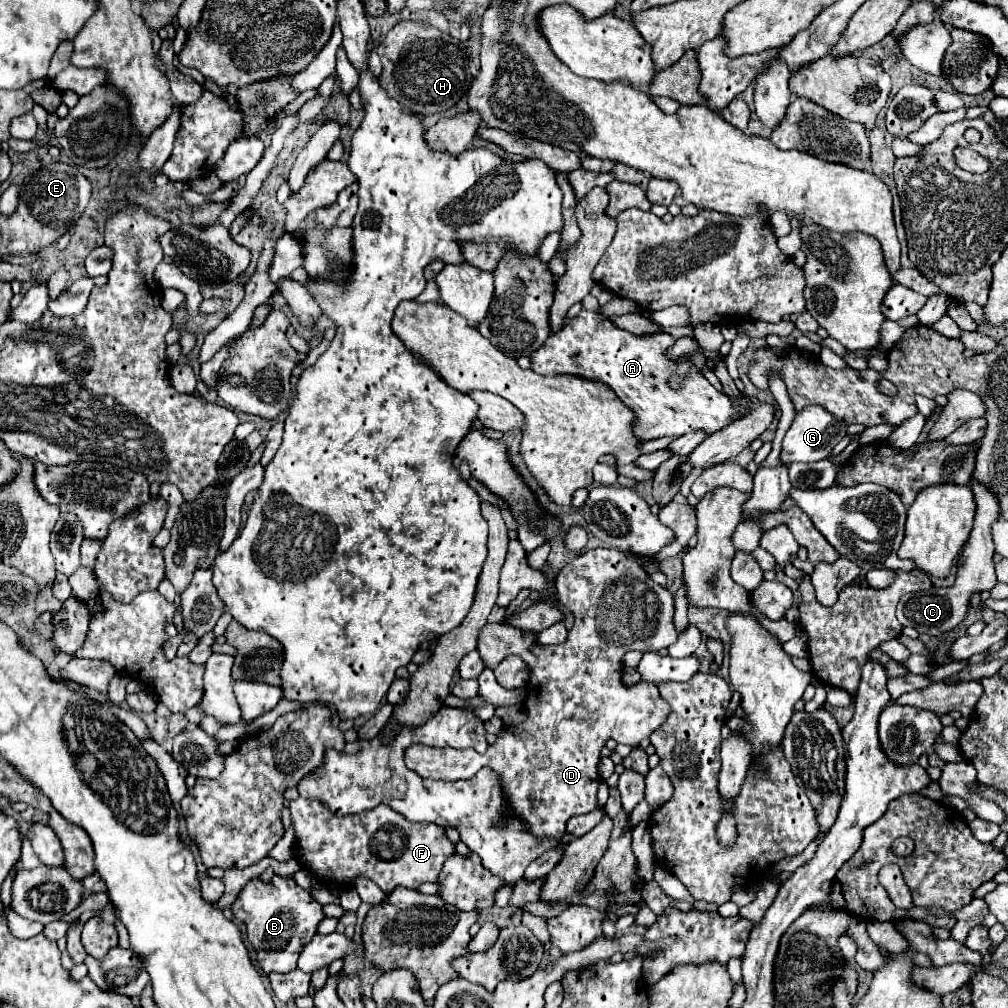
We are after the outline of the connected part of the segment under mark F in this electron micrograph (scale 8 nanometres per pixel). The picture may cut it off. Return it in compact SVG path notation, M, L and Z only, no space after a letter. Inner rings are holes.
M299 796L289 804L289 810L295 824L295 858L305 870L323 880L325 888L327 884L349 888L357 876L373 880L387 894L395 886L417 888L423 882L435 882L447 856L455 852L441 826L407 822L385 804L339 818L321 802Z

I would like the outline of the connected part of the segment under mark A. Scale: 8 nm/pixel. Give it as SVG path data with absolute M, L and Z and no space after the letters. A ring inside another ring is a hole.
M581 310L559 332L551 334L545 344L531 356L531 370L541 376L571 374L611 386L617 398L635 412L633 436L639 442L665 436L677 438L697 430L713 434L739 420L741 414L733 410L731 400L725 394L717 392L695 368L685 378L681 390L673 390L667 386L667 378L677 362L665 360L663 354L673 342L675 340L669 334L629 334L625 330L619 330L603 314Z

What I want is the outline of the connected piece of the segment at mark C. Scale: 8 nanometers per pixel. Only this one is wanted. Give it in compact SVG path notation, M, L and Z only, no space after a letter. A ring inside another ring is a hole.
M975 484L973 486L975 494L975 504L977 504L977 514L975 514L975 524L971 530L971 536L959 556L957 562L957 578L955 584L949 588L929 588L925 592L913 592L901 596L897 604L897 620L901 626L913 626L919 634L927 634L933 638L939 638L951 630L955 630L965 618L969 610L969 602L975 592L989 592L997 584L995 576L995 566L993 566L993 540L991 540L991 524L999 518L999 504L985 486Z

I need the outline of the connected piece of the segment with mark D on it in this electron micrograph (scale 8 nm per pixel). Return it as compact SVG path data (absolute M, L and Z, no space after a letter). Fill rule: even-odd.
M597 548L597 550L587 550L583 552L579 558L571 560L565 568L559 570L557 578L555 578L555 588L557 588L557 596L559 596L559 602L571 610L575 622L573 622L573 628L569 630L569 638L563 646L537 646L537 638L535 636L525 636L519 628L513 628L509 624L485 624L485 628L481 630L477 641L477 651L483 658L483 662L487 668L494 670L503 658L509 656L509 654L517 654L525 660L529 660L529 670L531 670L531 678L529 678L529 686L527 686L527 696L523 700L523 710L527 712L527 720L519 726L509 726L509 728L503 728L499 734L497 734L497 740L495 744L491 744L485 752L485 764L499 772L499 784L501 784L501 790L505 794L505 800L509 804L509 814L513 818L519 818L521 822L525 822L527 830L535 836L535 838L563 838L565 836L565 824L569 818L573 816L579 816L579 814L587 814L591 810L597 808L597 788L601 784L601 778L597 776L597 764L599 764L599 754L601 754L601 748L605 746L605 742L609 739L615 740L618 744L624 744L631 747L639 746L639 742L643 738L647 738L653 730L657 730L657 726L661 726L665 722L665 718L669 718L669 704L661 698L657 686L653 686L649 682L649 692L645 692L645 682L637 682L633 686L625 686L621 682L621 674L619 674L619 666L621 666L621 660L623 656L629 652L629 650L645 650L645 652L657 652L661 648L667 648L671 646L675 640L677 640L677 630L673 626L673 596L665 590L665 586L659 586L659 584L653 584L647 576L647 572L641 568L641 558L637 556L631 556L631 554L623 554L619 550L613 550L613 548ZM609 636L615 636L615 638L623 638L623 644L619 642L605 642L605 638Z

